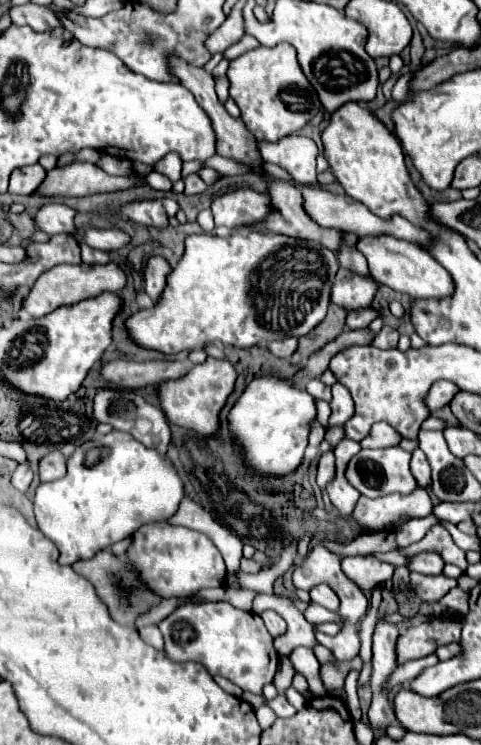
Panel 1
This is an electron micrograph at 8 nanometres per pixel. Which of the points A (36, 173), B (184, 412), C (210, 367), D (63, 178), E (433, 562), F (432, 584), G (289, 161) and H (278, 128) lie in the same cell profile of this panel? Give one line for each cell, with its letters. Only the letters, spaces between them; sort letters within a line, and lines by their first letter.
A
B C
D
E
F
G
H

